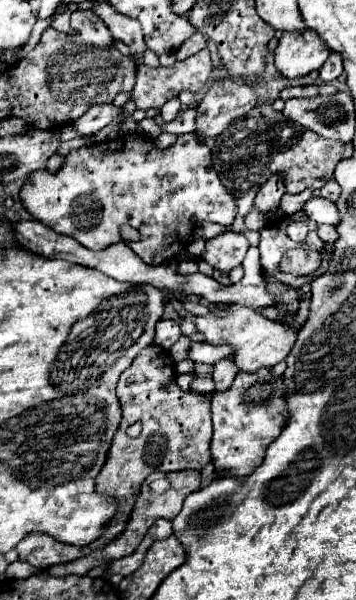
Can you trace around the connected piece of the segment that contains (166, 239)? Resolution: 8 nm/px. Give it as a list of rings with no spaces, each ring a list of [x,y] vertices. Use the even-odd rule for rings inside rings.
[[[196,133],[180,135],[176,145],[170,149],[156,149],[156,145],[150,139],[142,139],[138,135],[124,137],[110,143],[96,143],[90,147],[82,147],[78,151],[72,151],[66,157],[64,167],[60,173],[50,175],[48,171],[32,173],[30,179],[20,189],[22,205],[28,213],[32,213],[40,223],[52,227],[56,233],[72,235],[78,243],[82,243],[88,249],[106,249],[118,241],[124,241],[120,235],[120,227],[128,223],[140,233],[140,241],[130,243],[136,253],[154,253],[156,247],[156,265],[168,263],[178,253],[186,251],[194,225],[198,221],[212,221],[220,225],[232,225],[236,219],[236,201],[232,193],[222,185],[218,173],[212,169],[212,157],[210,149],[202,143],[198,143]],[[82,223],[98,223],[92,229],[82,231]]]

